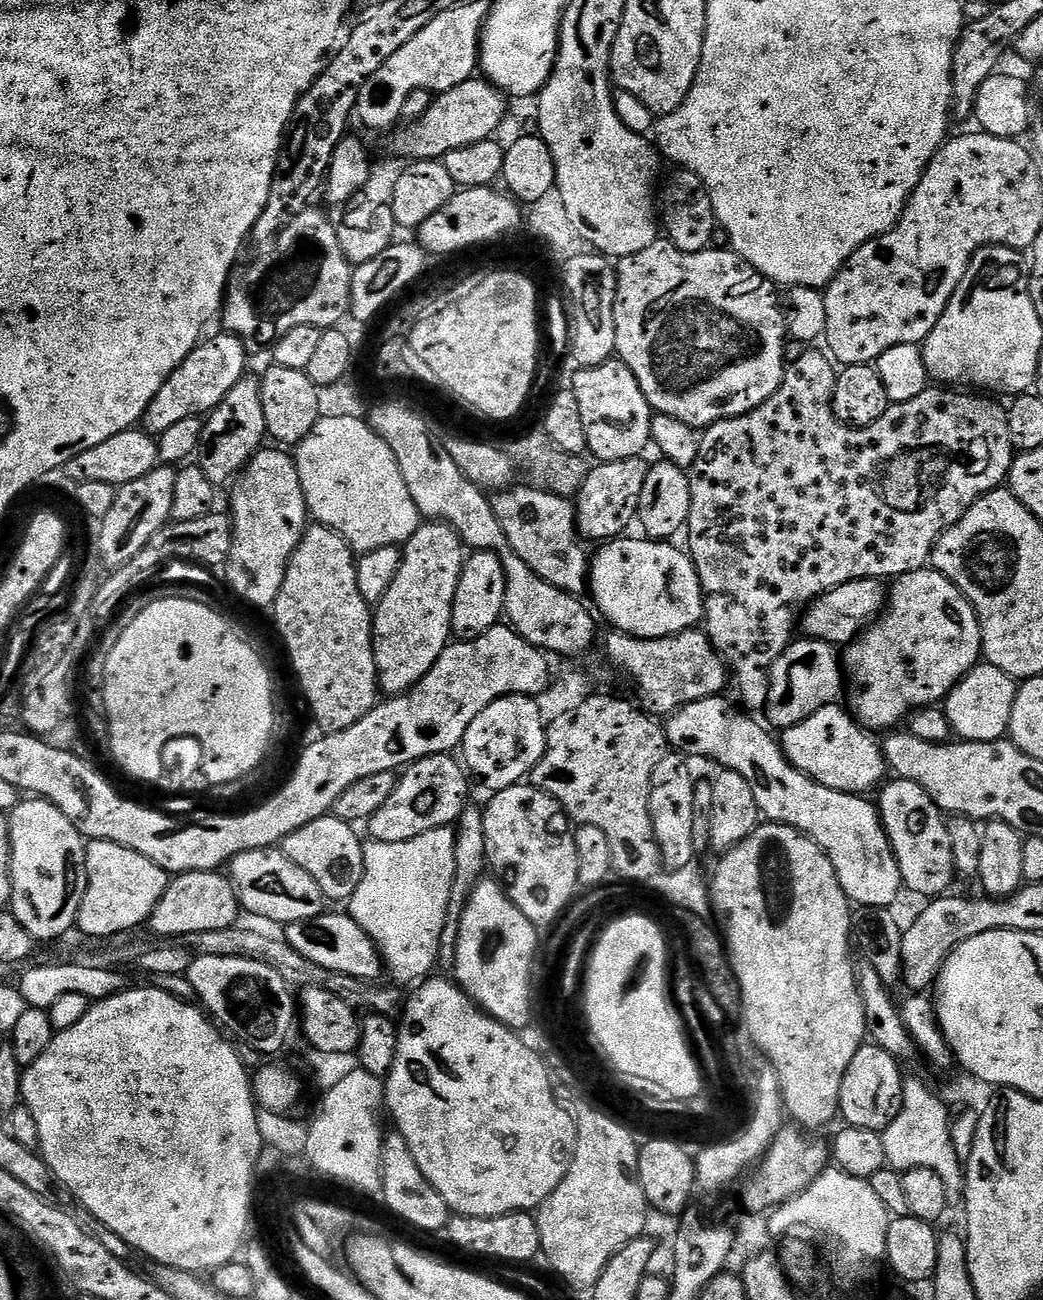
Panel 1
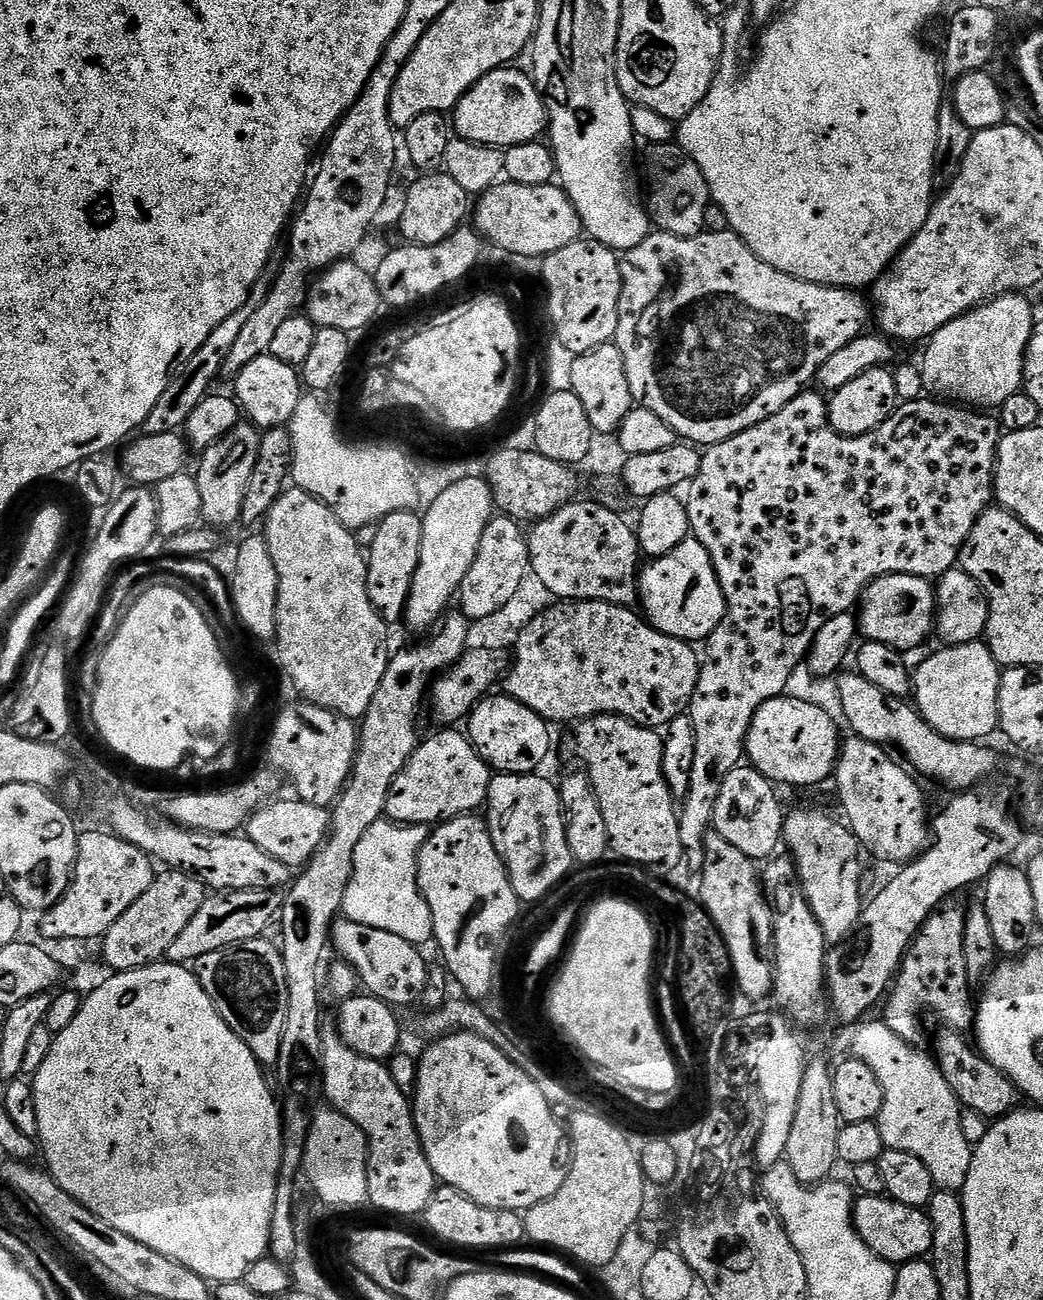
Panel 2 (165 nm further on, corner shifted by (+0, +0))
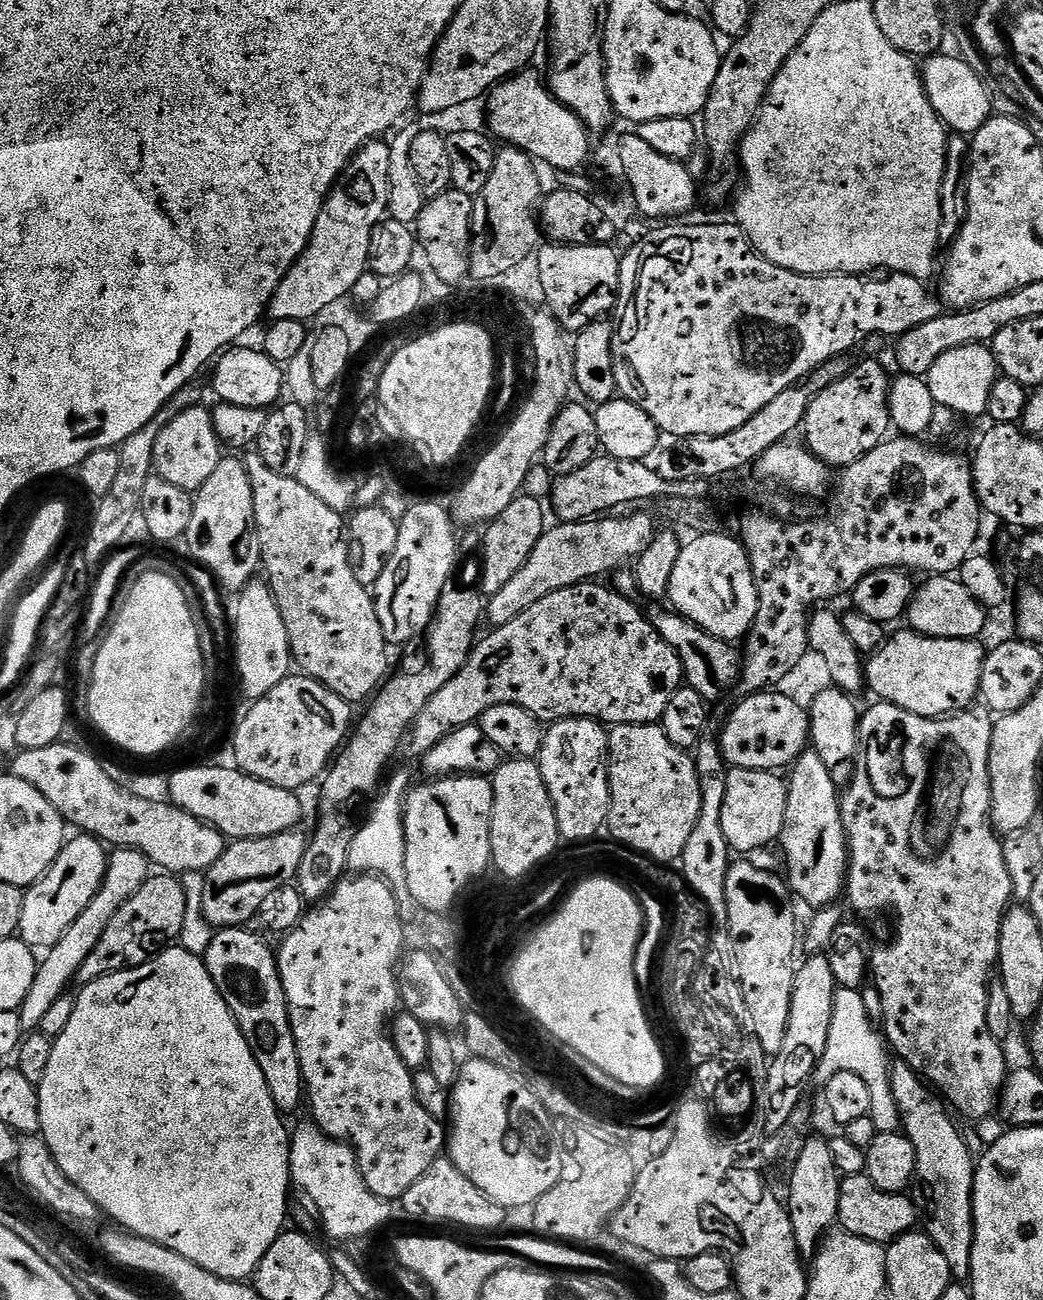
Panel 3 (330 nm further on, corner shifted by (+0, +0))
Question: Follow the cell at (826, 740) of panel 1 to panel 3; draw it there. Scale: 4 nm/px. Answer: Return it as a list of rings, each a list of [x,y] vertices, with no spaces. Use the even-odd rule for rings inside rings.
[[[780,690],[753,692],[733,710],[724,724],[724,733],[718,736],[720,751],[732,768],[787,769],[795,764],[809,747],[808,712],[795,701],[792,694],[783,696]]]

